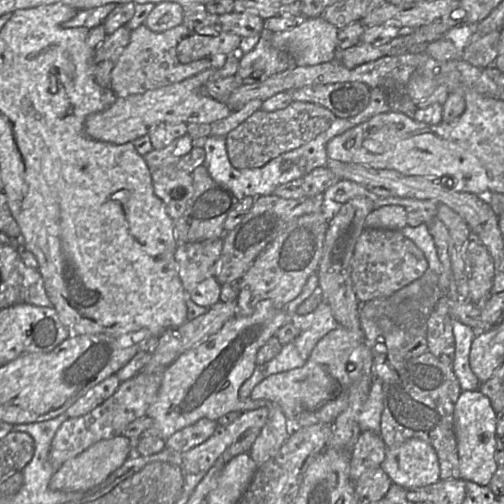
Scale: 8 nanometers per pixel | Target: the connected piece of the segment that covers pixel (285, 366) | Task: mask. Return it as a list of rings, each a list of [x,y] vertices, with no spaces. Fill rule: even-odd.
[[[293,342],[284,345],[281,352],[275,358],[255,367],[252,376],[239,389],[240,399],[248,398],[254,387],[268,376],[300,368],[304,364],[305,360],[300,356]]]

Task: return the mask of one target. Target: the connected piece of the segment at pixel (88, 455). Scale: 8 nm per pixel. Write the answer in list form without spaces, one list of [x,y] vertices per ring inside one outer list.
[[[117,436],[101,440],[76,457],[64,462],[52,475],[49,481],[49,489],[62,492],[89,492],[101,485],[130,456],[132,456],[132,447],[131,440],[128,437]]]

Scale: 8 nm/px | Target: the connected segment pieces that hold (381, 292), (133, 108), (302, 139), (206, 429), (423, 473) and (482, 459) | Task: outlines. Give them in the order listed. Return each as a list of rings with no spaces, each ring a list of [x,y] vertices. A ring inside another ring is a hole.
[[[364,229],[351,260],[351,280],[360,303],[387,298],[419,279],[428,269],[424,253],[400,231]]]
[[[233,52],[225,57],[221,66],[204,70],[195,76],[141,94],[117,97],[113,104],[103,111],[88,115],[85,121],[87,134],[99,141],[113,144],[132,142],[151,134],[160,124],[165,123],[213,123],[229,116],[232,109],[204,93],[209,80],[234,76],[239,67],[240,55]]]
[[[293,101],[286,108],[273,112],[258,110],[226,136],[229,160],[236,169],[260,168],[279,155],[297,149],[326,131],[336,116],[327,108],[318,104]]]
[[[202,418],[172,434],[166,439],[165,446],[176,451],[188,451],[209,439],[217,426],[217,421]]]
[[[418,438],[387,448],[381,467],[393,483],[407,490],[432,485],[440,480],[436,451]]]
[[[479,390],[462,391],[454,407],[454,431],[460,464],[460,477],[481,486],[488,486],[498,469],[495,459],[497,413],[491,402]]]

